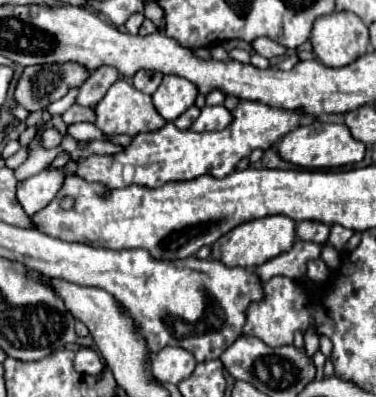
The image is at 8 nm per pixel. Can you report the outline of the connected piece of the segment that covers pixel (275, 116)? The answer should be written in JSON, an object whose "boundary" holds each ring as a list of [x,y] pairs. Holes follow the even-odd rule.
{"boundary":[[[240,101],[232,111],[234,121],[222,131],[196,133],[196,131],[178,131],[174,123],[166,123],[162,129],[152,133],[138,133],[132,137],[132,143],[120,153],[112,155],[88,155],[86,159],[76,161],[76,175],[86,181],[98,181],[108,187],[128,187],[132,183],[144,187],[162,187],[170,181],[190,181],[200,175],[226,177],[234,171],[236,163],[242,157],[248,157],[254,149],[268,149],[294,127],[298,127],[302,115],[300,111],[272,109],[256,101]],[[126,167],[132,167],[132,177],[124,173]]]}

